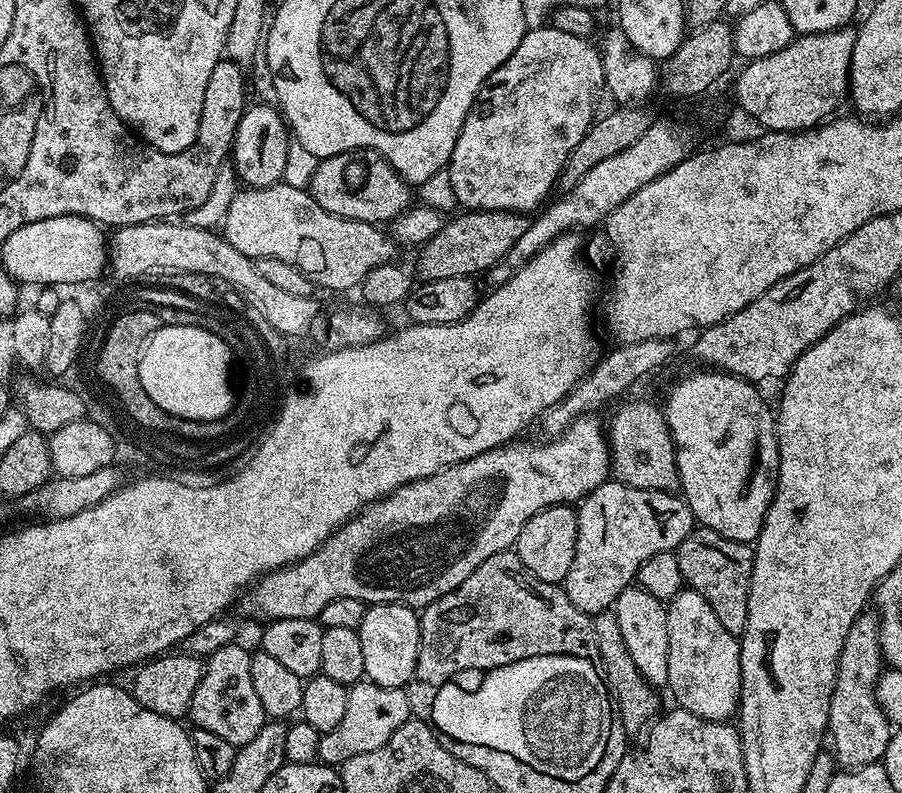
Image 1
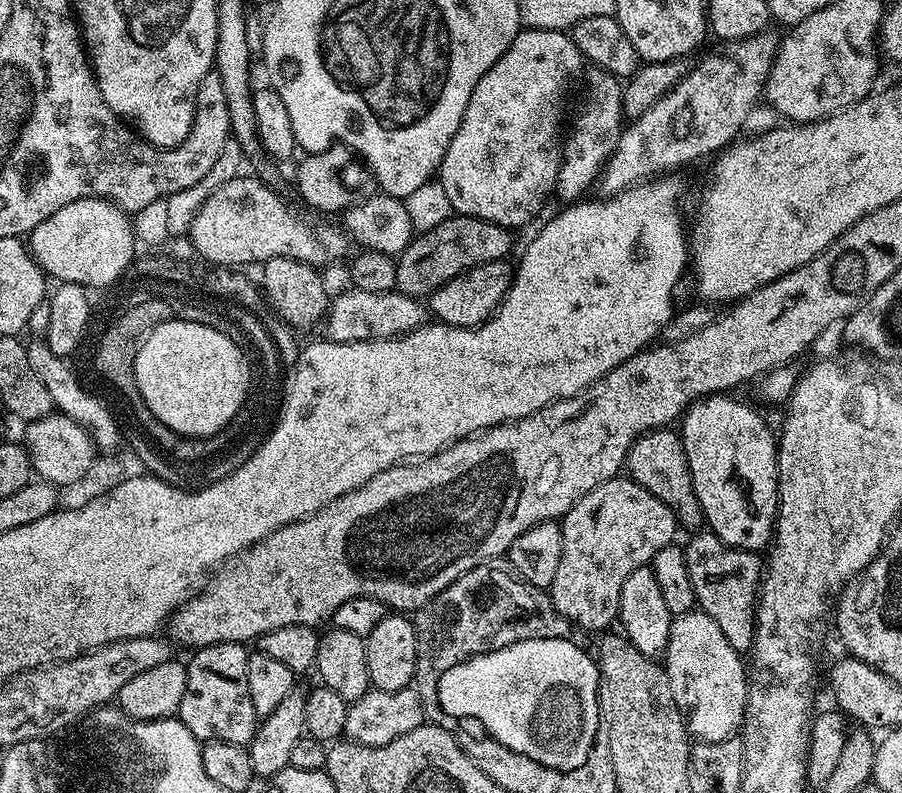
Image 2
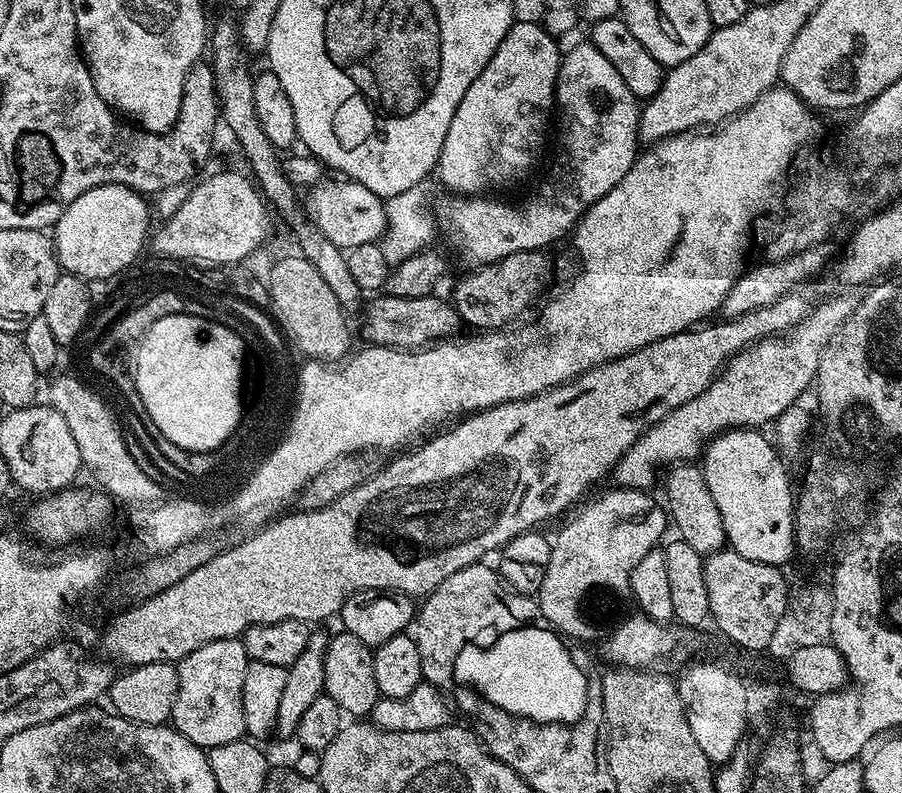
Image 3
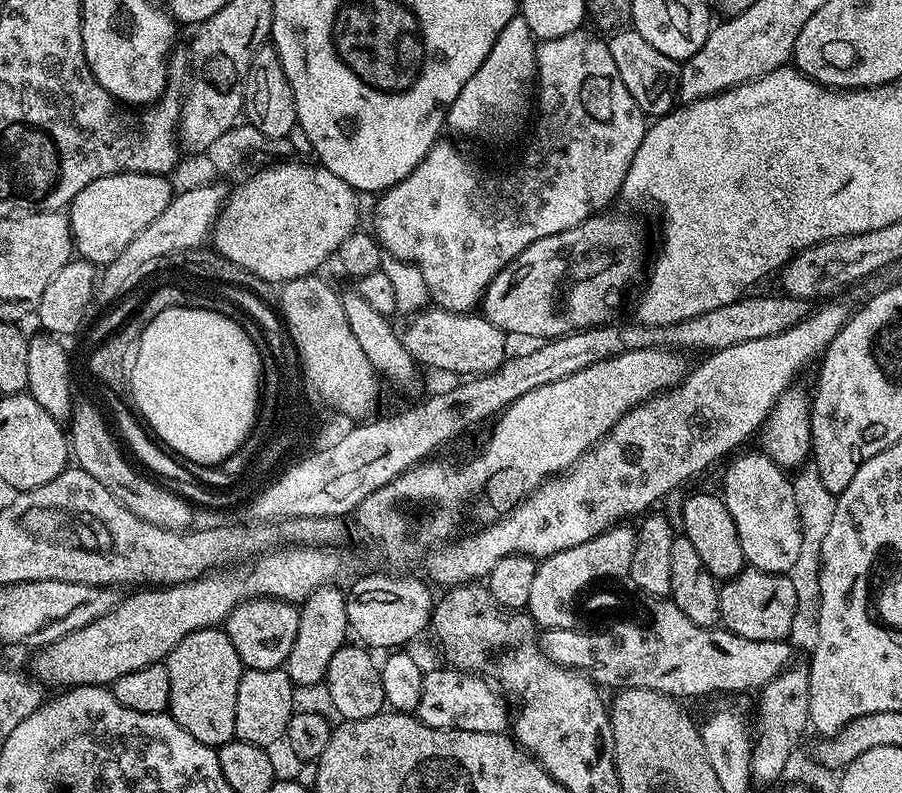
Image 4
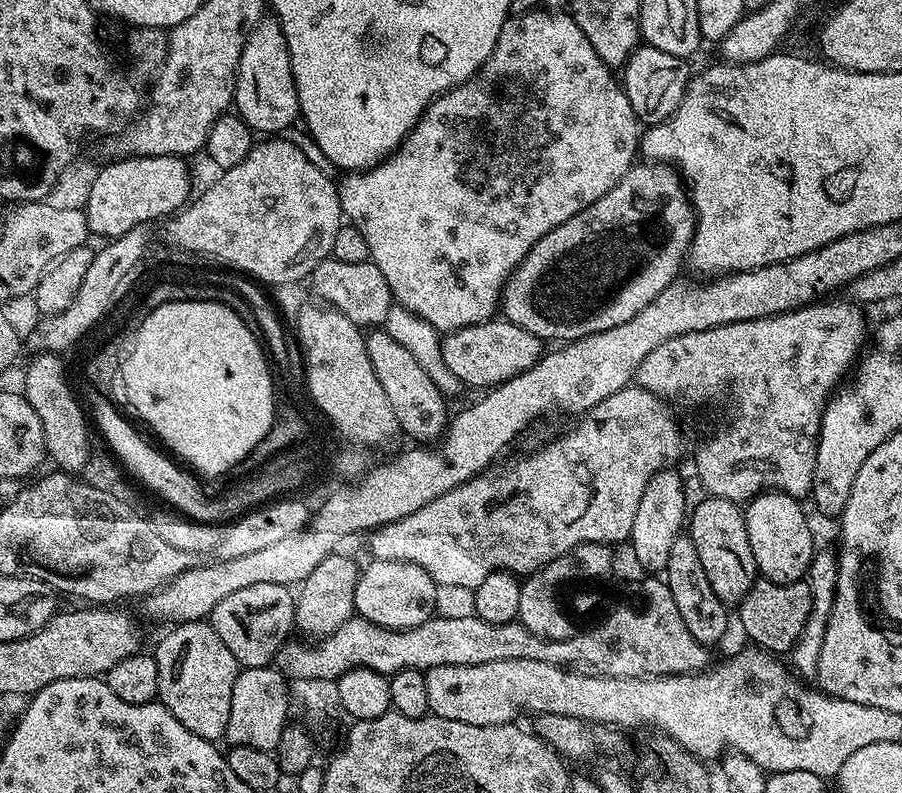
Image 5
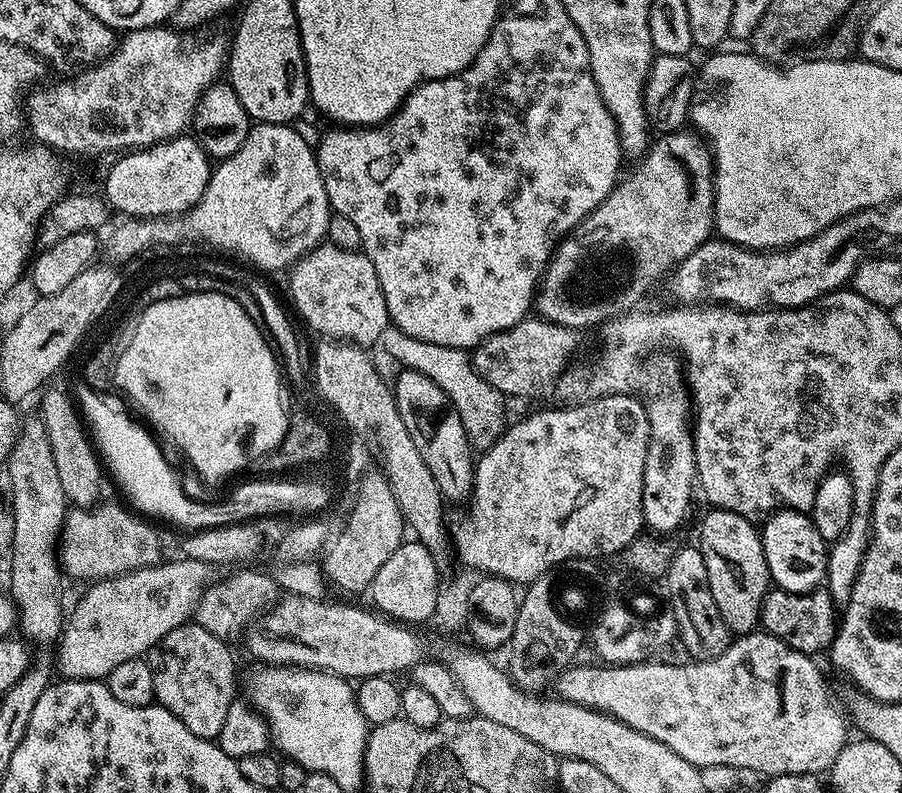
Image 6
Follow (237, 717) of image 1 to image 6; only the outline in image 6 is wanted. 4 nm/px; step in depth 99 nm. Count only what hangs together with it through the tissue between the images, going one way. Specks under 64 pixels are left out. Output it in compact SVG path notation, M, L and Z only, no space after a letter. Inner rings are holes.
M189 622L170 630L170 634L160 640L150 660L155 703L174 714L174 718L178 718L190 734L198 734L198 738L215 741L219 737L226 723L226 713L238 696L236 660L228 647L199 622Z

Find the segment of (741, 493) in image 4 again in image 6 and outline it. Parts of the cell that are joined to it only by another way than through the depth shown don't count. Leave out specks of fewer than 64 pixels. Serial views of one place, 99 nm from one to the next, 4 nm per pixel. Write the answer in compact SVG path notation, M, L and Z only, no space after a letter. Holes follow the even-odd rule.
M791 510L772 513L763 521L760 541L766 554L771 583L787 592L812 592L825 583L829 545L818 534L811 515Z

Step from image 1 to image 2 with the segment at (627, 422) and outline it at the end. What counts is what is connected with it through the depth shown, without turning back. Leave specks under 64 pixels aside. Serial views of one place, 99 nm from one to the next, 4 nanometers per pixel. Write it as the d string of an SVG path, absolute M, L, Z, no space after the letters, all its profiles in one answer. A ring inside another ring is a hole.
M656 429L640 436L628 452L626 472L637 484L650 490L654 498L670 506L681 529L696 530L704 524L704 515L694 494L694 482L690 478L690 466L686 462L683 441L673 429Z

